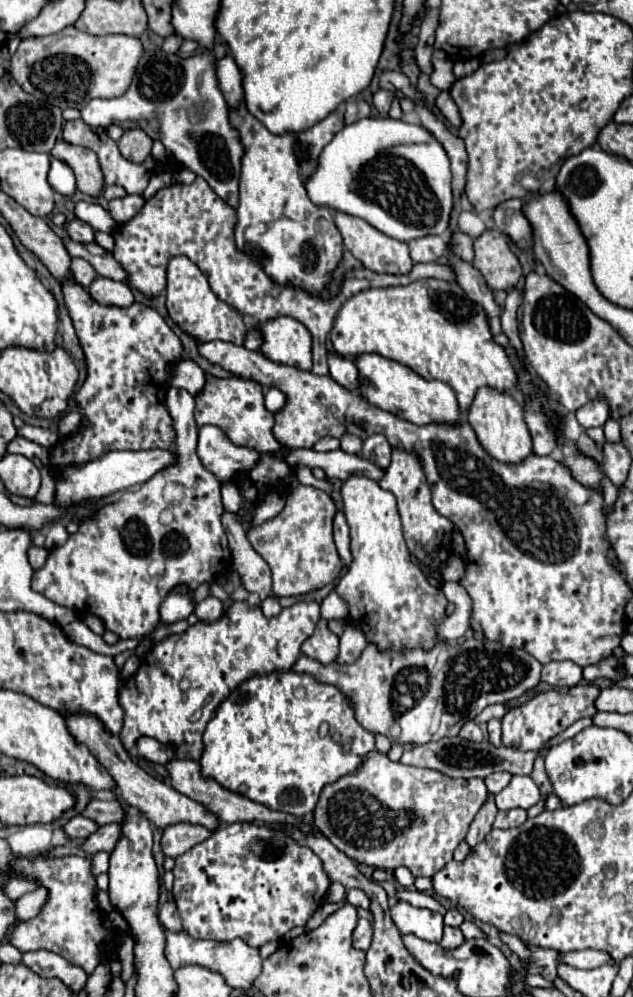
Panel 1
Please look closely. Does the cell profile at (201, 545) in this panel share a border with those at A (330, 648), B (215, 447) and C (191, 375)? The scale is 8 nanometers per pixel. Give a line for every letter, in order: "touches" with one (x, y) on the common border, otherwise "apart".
A: apart
B: touches (201, 461)
C: touches (183, 388)

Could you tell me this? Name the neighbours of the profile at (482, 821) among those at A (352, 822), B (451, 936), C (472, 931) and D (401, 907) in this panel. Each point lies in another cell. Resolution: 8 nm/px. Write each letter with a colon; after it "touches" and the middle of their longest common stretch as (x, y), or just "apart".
A: touches (474, 815)
B: apart
C: apart
D: apart

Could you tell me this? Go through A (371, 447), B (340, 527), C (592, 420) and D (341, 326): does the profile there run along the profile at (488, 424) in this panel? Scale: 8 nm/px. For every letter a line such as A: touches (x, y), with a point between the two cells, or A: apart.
A: apart
B: apart
C: apart
D: touches (480, 388)

